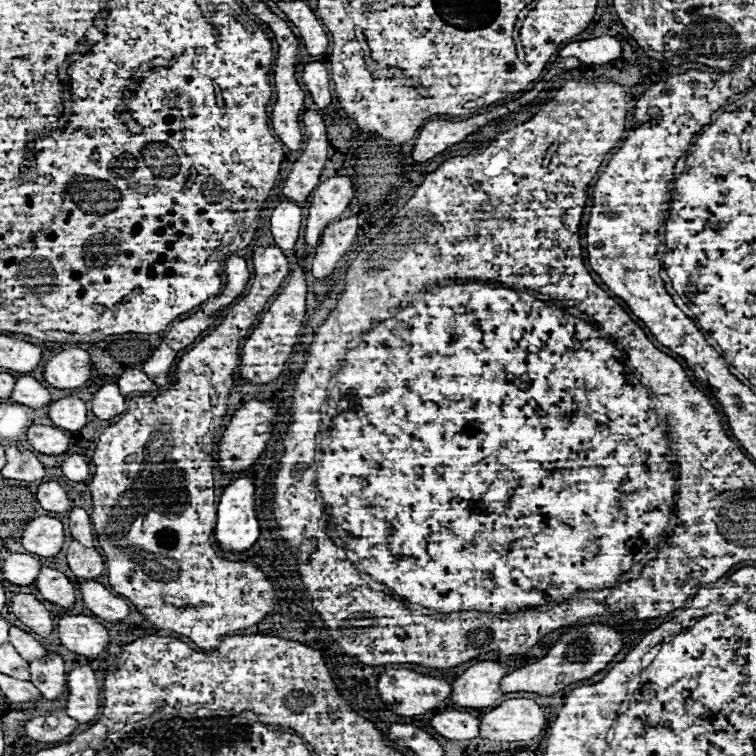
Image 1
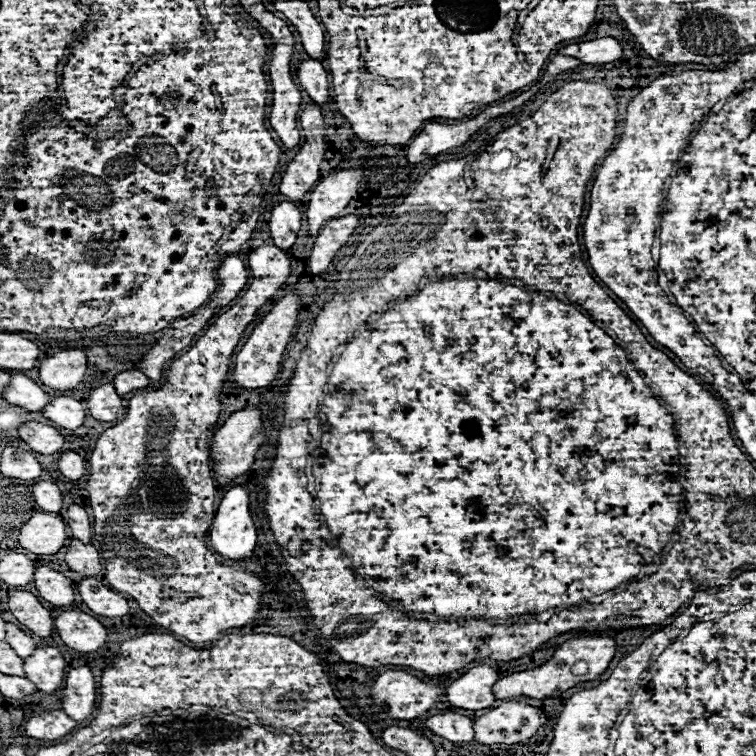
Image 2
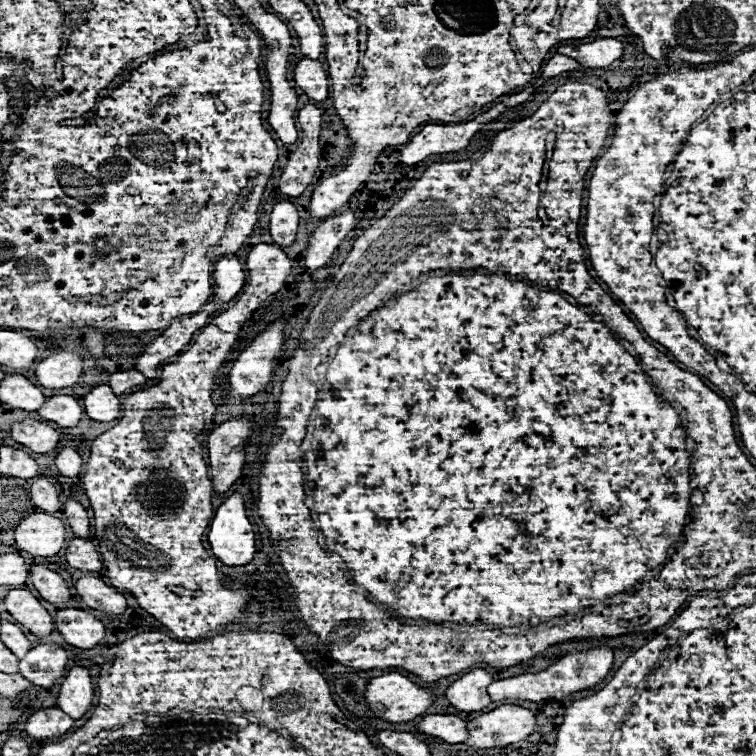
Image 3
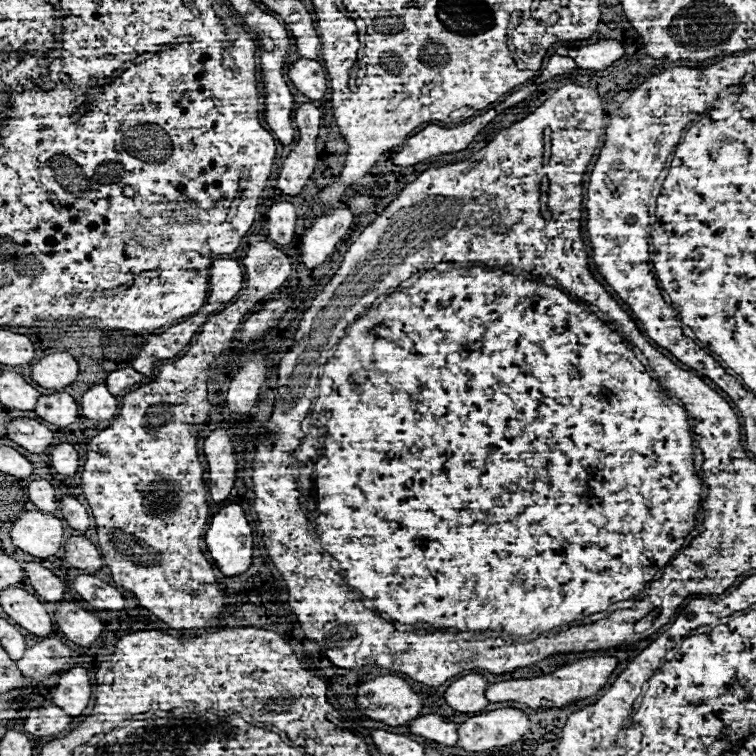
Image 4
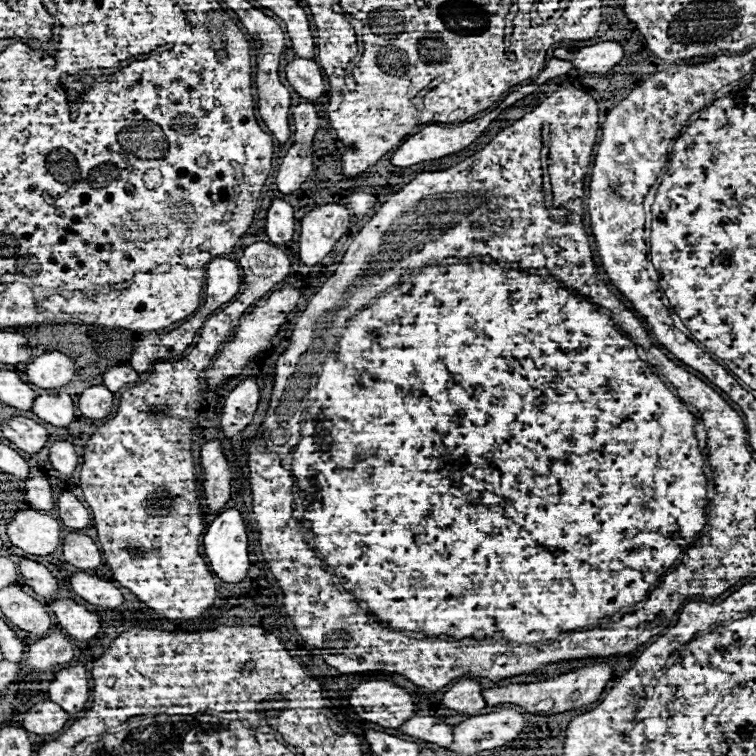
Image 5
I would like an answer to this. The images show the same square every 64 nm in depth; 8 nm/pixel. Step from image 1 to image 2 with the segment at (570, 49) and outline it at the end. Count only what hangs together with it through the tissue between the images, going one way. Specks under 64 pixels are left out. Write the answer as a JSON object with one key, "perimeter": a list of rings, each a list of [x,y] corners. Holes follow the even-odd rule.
{"perimeter":[[[596,38],[590,42],[580,42],[580,44],[568,44],[558,50],[562,56],[572,56],[578,58],[582,64],[610,64],[622,56],[622,46],[614,38]]]}

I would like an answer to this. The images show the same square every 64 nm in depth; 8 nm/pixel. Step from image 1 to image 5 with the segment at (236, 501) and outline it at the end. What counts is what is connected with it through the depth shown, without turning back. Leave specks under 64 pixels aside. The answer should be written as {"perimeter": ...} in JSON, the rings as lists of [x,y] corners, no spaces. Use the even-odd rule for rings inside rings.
{"perimeter":[[[238,510],[220,512],[204,534],[204,552],[222,582],[242,582],[248,572],[248,536]]]}

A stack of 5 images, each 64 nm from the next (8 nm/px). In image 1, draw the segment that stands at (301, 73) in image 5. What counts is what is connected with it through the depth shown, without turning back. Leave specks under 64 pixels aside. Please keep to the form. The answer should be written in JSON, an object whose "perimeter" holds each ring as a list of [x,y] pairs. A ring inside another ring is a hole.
{"perimeter":[[[310,62],[310,64],[306,64],[304,70],[302,70],[302,82],[304,82],[306,90],[310,92],[312,100],[320,108],[326,108],[332,102],[328,70],[324,68],[322,62]]]}

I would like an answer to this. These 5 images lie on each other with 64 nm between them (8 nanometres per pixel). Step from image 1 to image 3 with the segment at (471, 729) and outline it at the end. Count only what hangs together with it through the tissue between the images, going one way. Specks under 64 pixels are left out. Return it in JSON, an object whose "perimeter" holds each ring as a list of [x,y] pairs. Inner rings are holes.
{"perimeter":[[[428,714],[418,724],[416,730],[434,738],[440,738],[448,744],[460,744],[468,738],[466,722],[452,714]]]}

